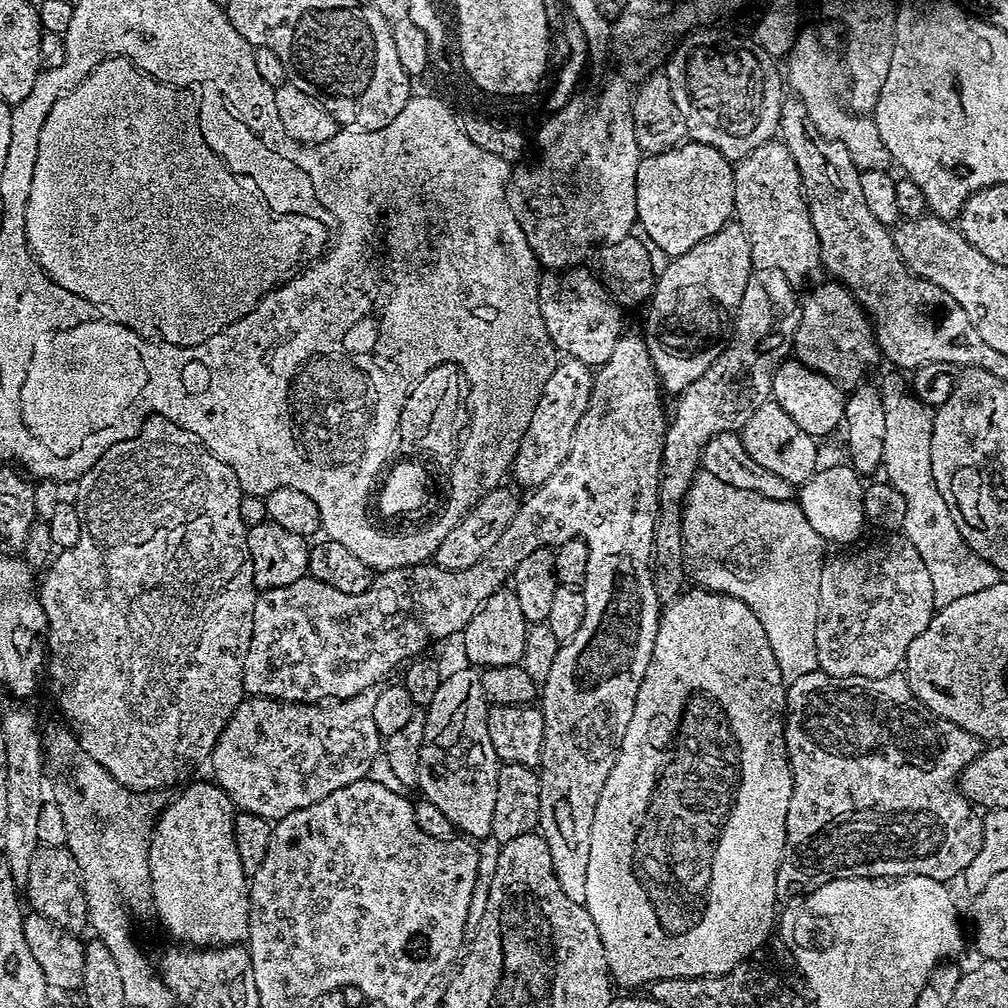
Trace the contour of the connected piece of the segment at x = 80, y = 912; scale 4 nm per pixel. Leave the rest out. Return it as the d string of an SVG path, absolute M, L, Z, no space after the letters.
M40 846L36 849L30 861L26 904L31 911L42 914L42 918L50 918L50 922L62 926L73 934L83 933L83 928L89 927L84 881L80 878L78 862L67 847Z

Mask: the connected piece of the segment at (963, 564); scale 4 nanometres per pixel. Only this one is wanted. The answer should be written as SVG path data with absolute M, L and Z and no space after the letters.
M888 376L879 385L880 397L886 406L886 446L884 447L883 471L892 487L906 498L906 522L902 529L908 543L922 554L930 582L934 582L934 602L937 609L950 606L966 594L978 594L978 590L990 590L990 586L1001 583L1002 573L990 562L986 562L958 534L954 518L950 518L950 506L934 482L930 466L932 449L932 421L934 412L917 398L911 387L900 376Z

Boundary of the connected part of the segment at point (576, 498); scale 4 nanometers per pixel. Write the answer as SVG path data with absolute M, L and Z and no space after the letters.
M625 334L618 338L618 346L609 360L595 369L592 378L592 393L590 402L586 406L586 414L578 422L578 426L572 435L570 442L570 454L566 454L566 462L546 478L546 482L531 493L527 501L521 503L519 512L514 514L510 526L482 554L474 566L466 566L466 570L442 570L435 563L411 564L405 568L395 568L373 575L372 584L362 594L342 594L342 590L334 590L334 586L326 586L326 582L318 582L311 578L305 578L298 582L290 582L290 586L278 586L277 588L265 588L257 595L254 606L254 630L250 638L250 650L246 654L244 663L244 690L248 696L264 696L268 700L283 700L286 704L319 704L321 702L339 702L350 698L359 692L365 692L368 688L376 688L383 676L388 676L396 667L419 657L424 647L431 640L444 640L447 636L463 633L465 626L478 614L482 602L490 598L490 594L501 591L511 581L514 570L526 554L534 554L539 548L551 548L553 550L561 544L571 540L583 540L588 547L588 561L586 562L586 578L582 585L582 591L586 598L586 606L590 611L582 622L582 630L574 634L574 638L567 644L562 644L558 650L558 658L554 658L554 667L546 682L542 685L542 691L538 696L538 707L544 715L544 749L540 755L538 771L540 773L540 822L538 831L546 838L546 846L550 846L550 858L554 862L554 874L558 878L558 886L566 893L570 902L583 904L586 902L586 866L590 866L590 830L594 826L594 810L598 806L598 798L602 794L602 786L606 786L606 778L610 778L610 770L614 770L614 762L620 753L622 738L626 738L626 726L630 726L630 718L634 718L634 702L638 698L638 686L642 686L642 678L646 674L646 666L650 666L654 654L654 638L660 625L660 613L662 601L656 593L656 587L652 581L652 569L654 567L654 534L656 533L656 516L660 512L660 451L664 448L664 434L666 431L666 416L664 420L664 400L660 379L652 365L649 351L646 350L646 342L643 335Z

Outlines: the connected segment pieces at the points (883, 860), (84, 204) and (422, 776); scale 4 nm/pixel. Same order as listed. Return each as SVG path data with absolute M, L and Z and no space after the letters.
M819 670L810 674L802 674L802 678L791 681L786 688L786 719L784 721L784 745L788 751L788 765L792 771L792 793L790 806L786 814L786 838L784 849L776 871L776 895L799 898L818 890L818 886L826 886L826 882L834 882L842 878L866 878L882 880L885 878L903 878L921 876L934 878L941 882L952 882L952 879L963 877L966 866L974 862L974 858L982 850L984 841L984 821L981 813L963 795L958 787L960 774L965 767L982 751L982 744L977 737L971 736L954 722L941 716L935 716L910 690L908 677L897 670L886 678L862 678L851 676L831 676Z
M112 56L102 61L77 88L71 88L67 94L60 96L42 126L38 140L38 163L34 166L34 182L30 184L30 198L26 208L26 236L32 257L55 284L62 286L62 290L78 294L78 298L90 302L115 323L140 333L144 338L157 336L166 343L192 347L206 342L214 334L238 322L267 292L297 275L301 265L318 253L320 227L318 222L314 222L313 216L305 216L304 230L276 224L276 220L264 212L264 204L238 186L227 166L213 158L205 147L190 92L183 87L161 84L152 79L126 56Z
M463 666L443 677L436 700L426 707L428 725L424 727L422 750L418 758L418 792L430 801L465 837L492 835L494 794L498 794L498 761L488 733L488 709L482 694L480 672Z

